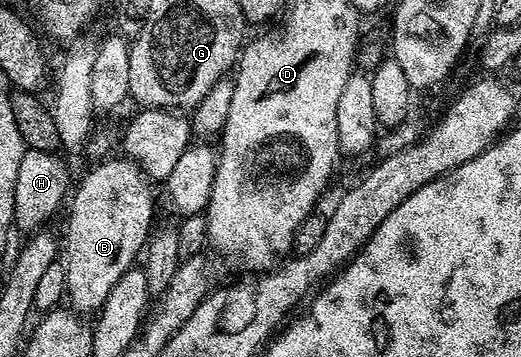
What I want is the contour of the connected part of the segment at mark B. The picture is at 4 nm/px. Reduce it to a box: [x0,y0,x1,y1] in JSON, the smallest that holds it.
[66,159,155,314]

